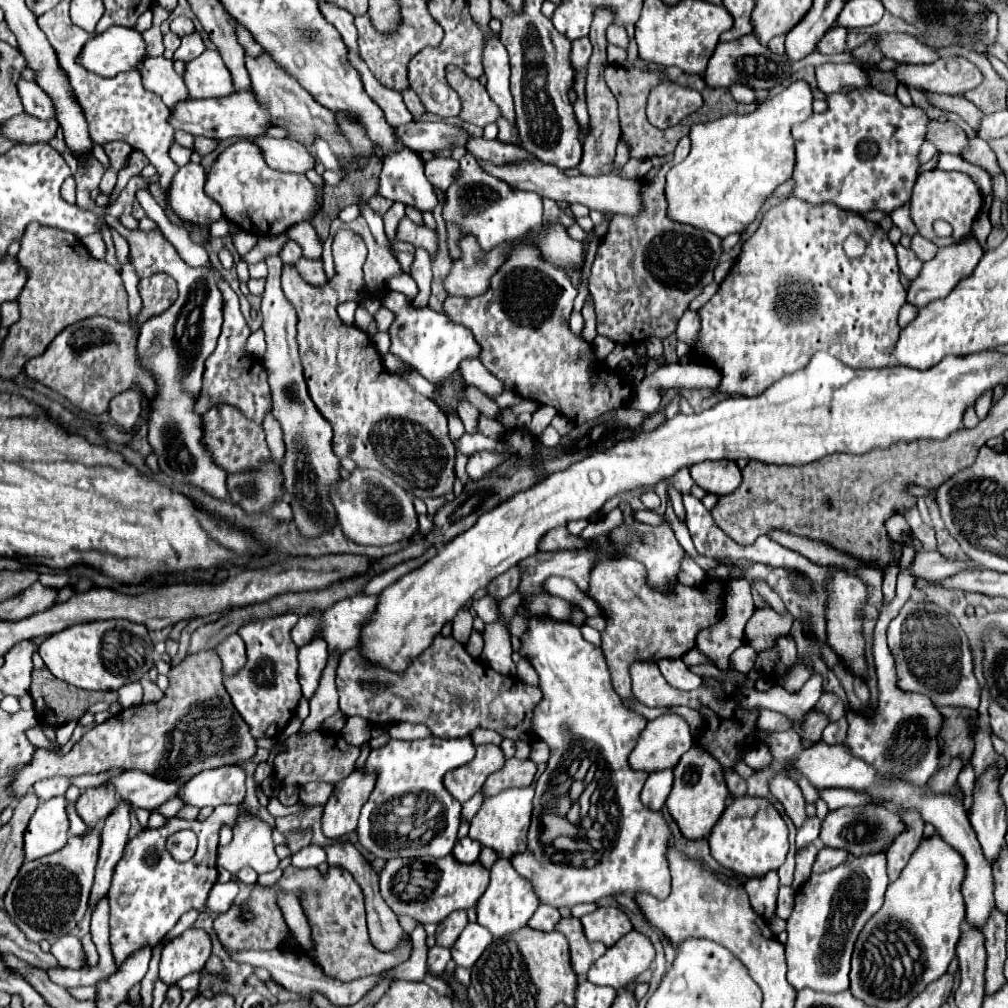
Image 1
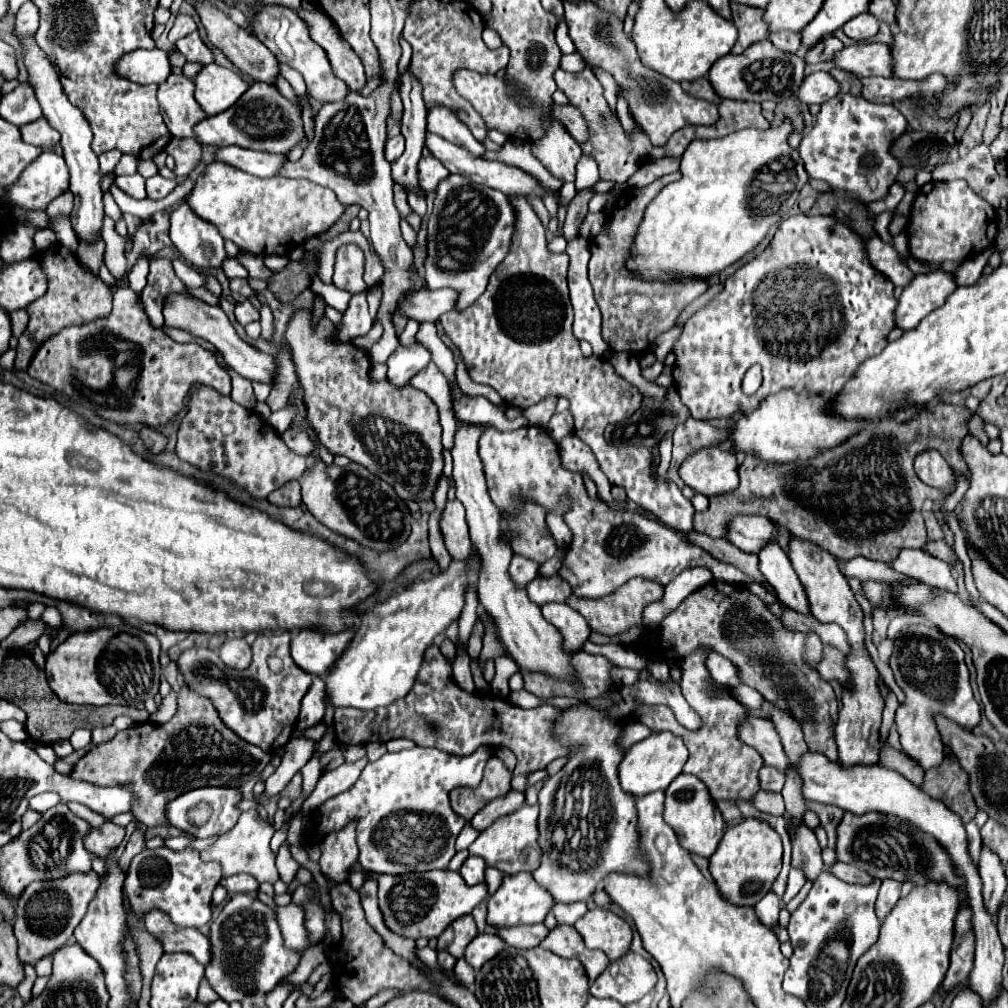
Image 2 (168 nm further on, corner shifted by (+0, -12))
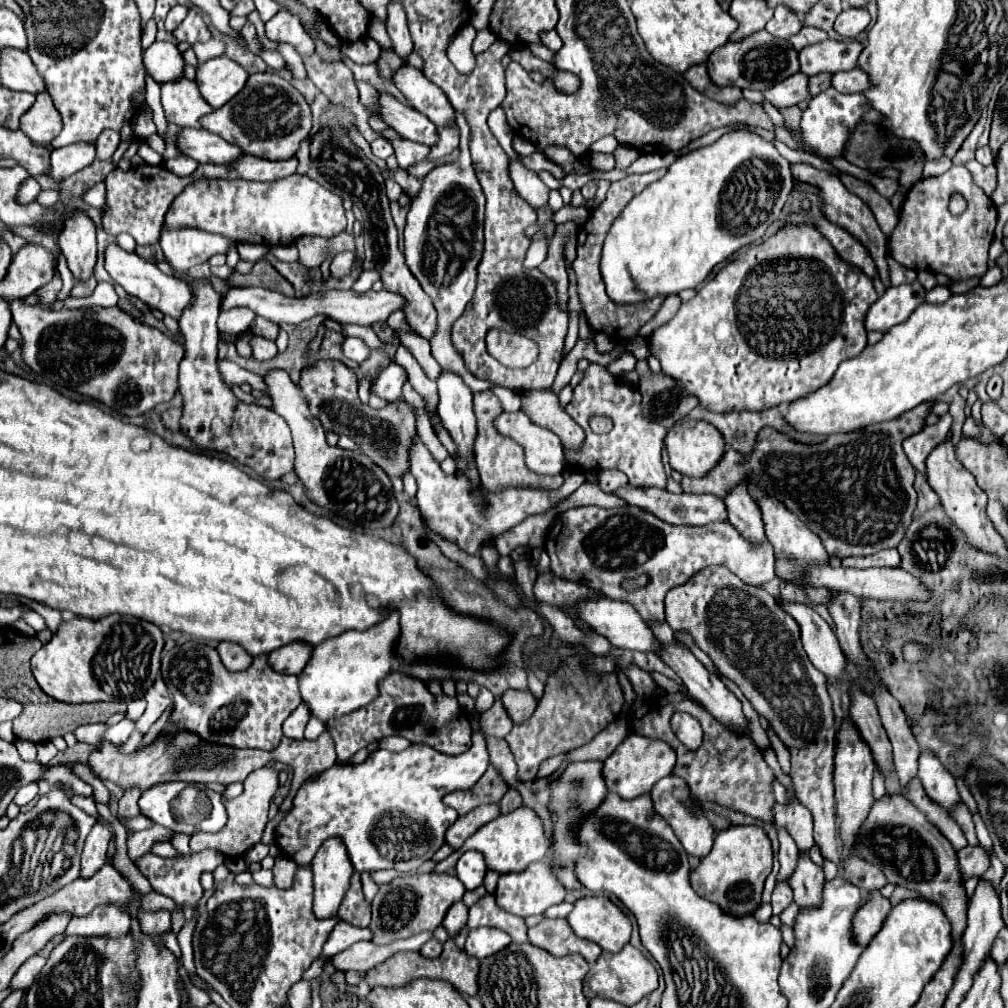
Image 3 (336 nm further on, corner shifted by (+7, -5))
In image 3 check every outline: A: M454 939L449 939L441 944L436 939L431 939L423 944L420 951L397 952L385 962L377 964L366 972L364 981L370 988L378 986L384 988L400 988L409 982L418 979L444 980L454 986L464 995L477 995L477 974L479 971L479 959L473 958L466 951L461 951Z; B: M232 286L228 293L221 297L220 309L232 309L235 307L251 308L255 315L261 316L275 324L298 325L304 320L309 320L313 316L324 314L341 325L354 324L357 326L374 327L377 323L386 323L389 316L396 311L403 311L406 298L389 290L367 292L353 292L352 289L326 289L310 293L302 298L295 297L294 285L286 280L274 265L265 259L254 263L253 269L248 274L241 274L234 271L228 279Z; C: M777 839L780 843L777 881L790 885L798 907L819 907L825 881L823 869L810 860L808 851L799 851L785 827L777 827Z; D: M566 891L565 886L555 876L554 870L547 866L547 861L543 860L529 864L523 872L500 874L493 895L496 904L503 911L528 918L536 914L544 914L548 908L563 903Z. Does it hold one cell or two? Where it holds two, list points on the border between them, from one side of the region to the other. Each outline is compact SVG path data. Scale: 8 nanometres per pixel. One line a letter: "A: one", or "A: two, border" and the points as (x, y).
A: two, border (443, 944), (441, 953), (436, 957), (427, 958), (419, 953)
B: two, border (232, 287), (261, 286), (277, 291), (280, 294), (294, 297)
C: two, border (799, 851), (796, 865), (785, 881)
D: one

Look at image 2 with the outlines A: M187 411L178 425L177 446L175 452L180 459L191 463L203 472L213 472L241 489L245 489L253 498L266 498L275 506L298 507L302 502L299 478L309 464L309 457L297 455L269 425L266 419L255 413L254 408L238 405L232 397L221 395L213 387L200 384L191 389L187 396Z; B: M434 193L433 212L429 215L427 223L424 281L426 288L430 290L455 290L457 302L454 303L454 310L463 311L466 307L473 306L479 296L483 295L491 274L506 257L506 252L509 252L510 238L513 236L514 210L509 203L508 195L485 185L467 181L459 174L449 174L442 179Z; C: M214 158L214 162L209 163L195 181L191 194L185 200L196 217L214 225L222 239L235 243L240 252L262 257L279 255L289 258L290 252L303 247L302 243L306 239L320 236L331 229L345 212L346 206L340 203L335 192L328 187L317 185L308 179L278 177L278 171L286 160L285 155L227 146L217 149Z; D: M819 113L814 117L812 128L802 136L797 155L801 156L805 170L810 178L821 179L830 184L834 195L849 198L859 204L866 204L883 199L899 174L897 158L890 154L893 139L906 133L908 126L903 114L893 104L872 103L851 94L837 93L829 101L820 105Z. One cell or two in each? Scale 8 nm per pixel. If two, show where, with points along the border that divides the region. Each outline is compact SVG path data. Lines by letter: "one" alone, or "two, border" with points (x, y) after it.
A: two, border (297, 480), (293, 479), (283, 484), (265, 497)
B: one
C: two, border (214, 162), (223, 162), (255, 176), (277, 176)
D: one

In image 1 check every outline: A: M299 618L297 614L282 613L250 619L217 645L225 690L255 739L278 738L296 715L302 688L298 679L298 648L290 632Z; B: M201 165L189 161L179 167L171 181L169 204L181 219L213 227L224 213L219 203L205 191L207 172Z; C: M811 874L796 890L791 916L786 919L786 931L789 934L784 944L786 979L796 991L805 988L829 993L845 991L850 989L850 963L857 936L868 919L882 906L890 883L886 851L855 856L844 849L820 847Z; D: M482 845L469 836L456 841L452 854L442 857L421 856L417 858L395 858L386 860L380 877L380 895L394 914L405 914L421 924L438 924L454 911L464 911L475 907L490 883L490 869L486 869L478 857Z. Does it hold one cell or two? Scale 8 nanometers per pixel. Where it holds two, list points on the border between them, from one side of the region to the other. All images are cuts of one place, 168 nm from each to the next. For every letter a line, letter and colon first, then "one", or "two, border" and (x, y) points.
A: two, border (237, 632), (245, 645), (246, 663), (237, 674), (225, 677)
B: one
C: two, border (849, 853), (842, 862), (832, 869), (812, 874)
D: two, border (452, 853), (461, 862), (477, 860)

